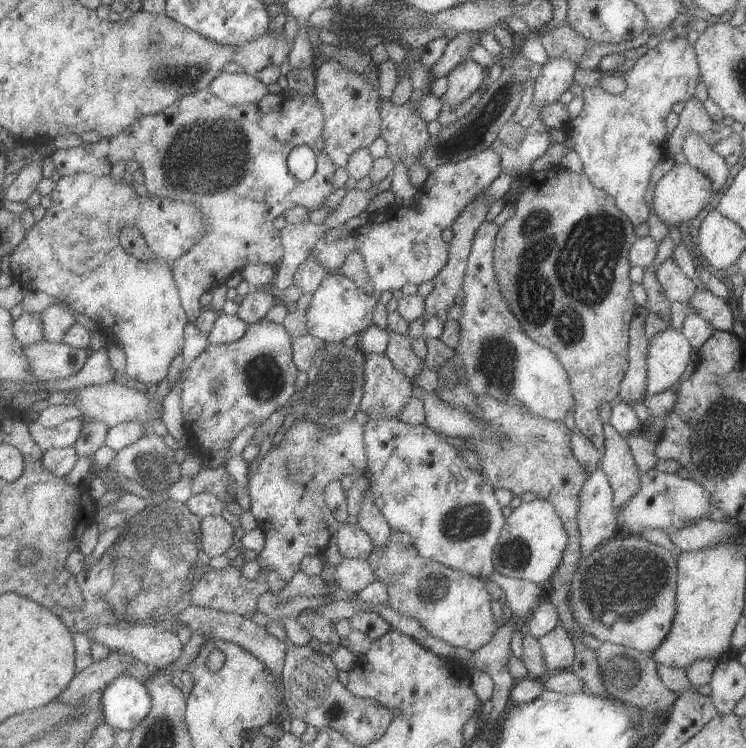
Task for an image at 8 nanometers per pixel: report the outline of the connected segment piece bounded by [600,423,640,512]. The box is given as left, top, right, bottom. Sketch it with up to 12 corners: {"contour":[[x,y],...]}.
{"contour":[[602,424],[600,469],[615,512],[639,486],[640,471],[624,439]]}

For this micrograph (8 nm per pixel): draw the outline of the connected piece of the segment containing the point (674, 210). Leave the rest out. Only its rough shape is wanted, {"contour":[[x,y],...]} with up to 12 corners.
{"contour":[[688,163],[656,182],[650,208],[681,227],[709,204],[710,182]]}

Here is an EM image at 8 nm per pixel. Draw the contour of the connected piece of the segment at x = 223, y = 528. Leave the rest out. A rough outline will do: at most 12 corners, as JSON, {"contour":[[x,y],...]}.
{"contour":[[221,515],[202,519],[200,547],[210,558],[234,546],[235,528]]}

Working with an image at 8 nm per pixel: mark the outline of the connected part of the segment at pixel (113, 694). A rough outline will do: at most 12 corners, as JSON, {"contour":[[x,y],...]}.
{"contour":[[138,676],[114,678],[100,693],[106,722],[133,730],[152,698]]}

